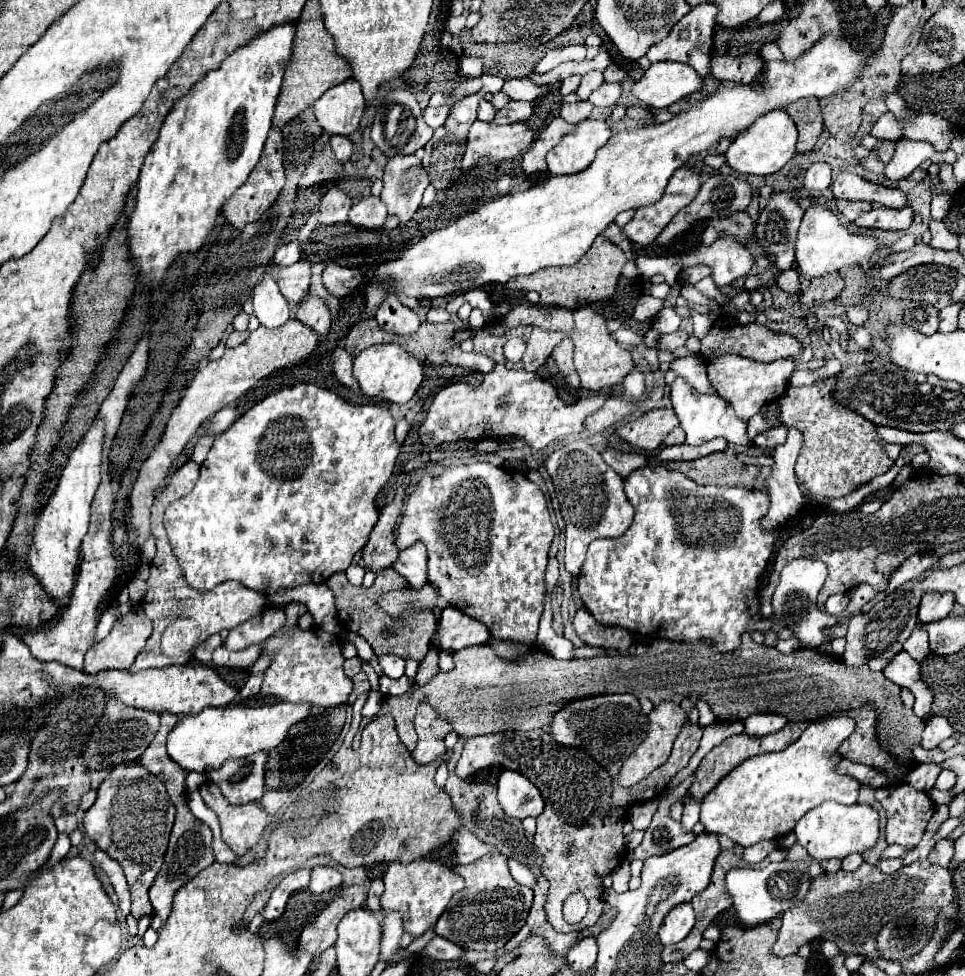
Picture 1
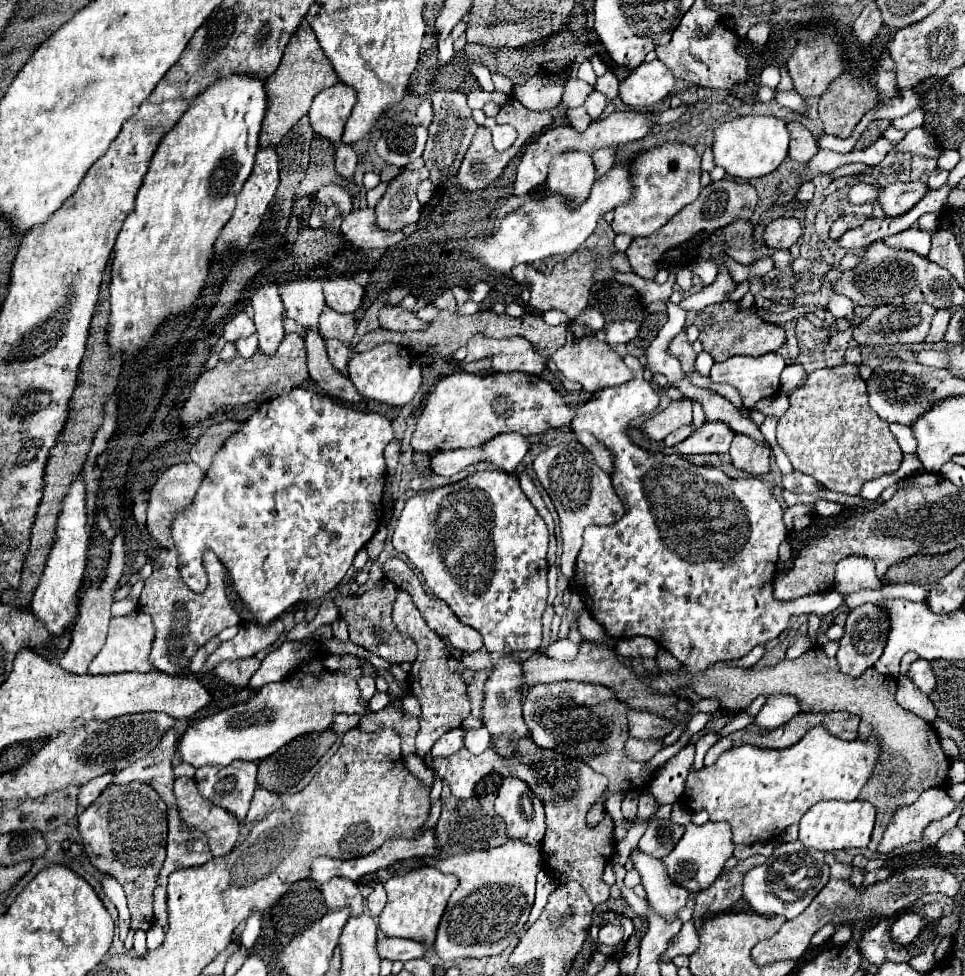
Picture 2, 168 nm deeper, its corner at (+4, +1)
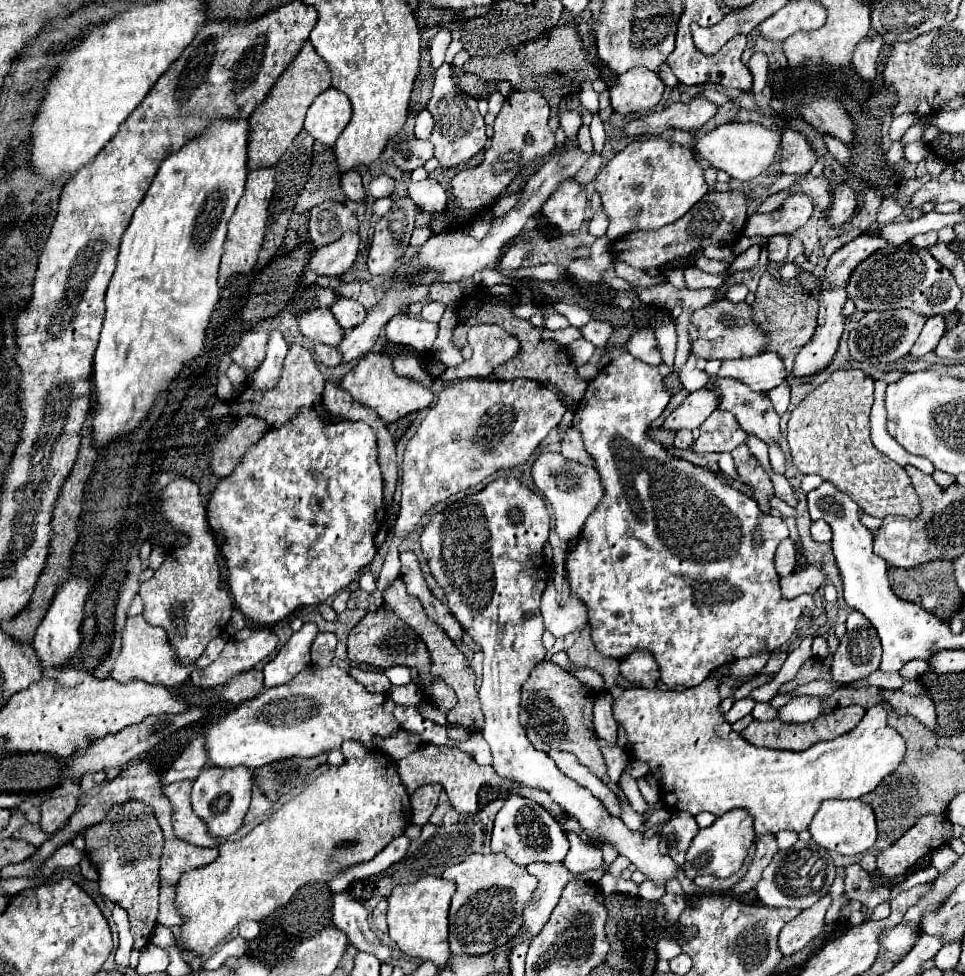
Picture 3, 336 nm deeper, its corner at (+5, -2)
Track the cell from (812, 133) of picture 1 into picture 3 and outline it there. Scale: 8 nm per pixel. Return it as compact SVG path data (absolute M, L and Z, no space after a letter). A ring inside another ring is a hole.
M783 131L781 141L781 171L783 173L807 173L815 165L817 157L805 137L797 131Z

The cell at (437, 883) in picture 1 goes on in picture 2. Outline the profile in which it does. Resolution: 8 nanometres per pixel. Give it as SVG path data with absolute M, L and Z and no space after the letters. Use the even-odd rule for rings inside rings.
M424 866L418 870L412 870L404 876L392 876L384 888L388 892L388 904L384 912L378 916L378 926L386 936L398 936L416 940L422 944L434 946L434 936L440 924L440 918L444 914L446 902L452 894L452 890L458 886L458 878L452 874L442 874L438 868Z

